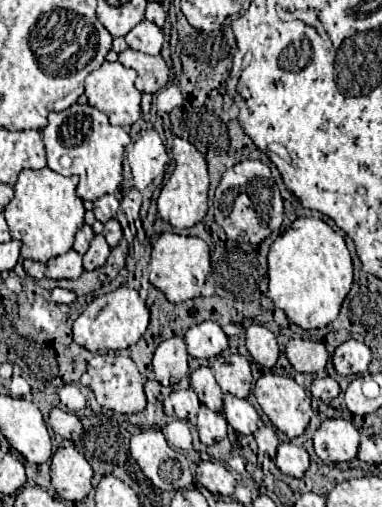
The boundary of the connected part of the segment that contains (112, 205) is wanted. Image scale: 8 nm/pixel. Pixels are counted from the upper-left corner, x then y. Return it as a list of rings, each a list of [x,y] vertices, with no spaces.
[[[104,195],[102,199],[94,201],[94,215],[100,223],[106,223],[108,219],[116,217],[119,206],[120,202],[114,195]]]

